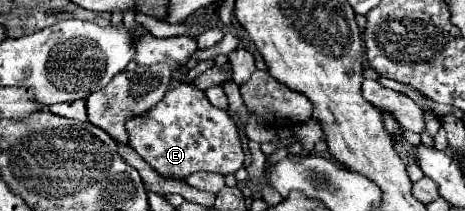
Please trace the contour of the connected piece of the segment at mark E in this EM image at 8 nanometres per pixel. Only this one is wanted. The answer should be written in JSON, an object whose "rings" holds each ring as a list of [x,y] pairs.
{"rings":[[[189,83],[167,89],[157,107],[151,107],[145,115],[127,119],[125,131],[133,151],[165,179],[185,181],[197,171],[229,175],[243,167],[243,149],[233,119],[227,111],[213,107],[205,93]]]}

